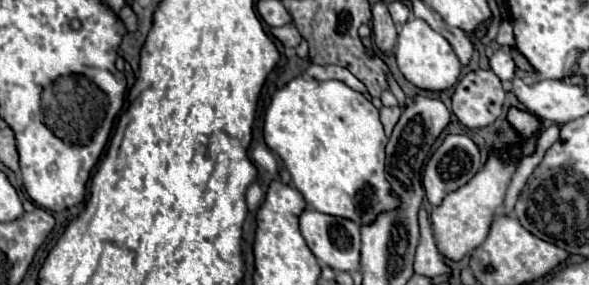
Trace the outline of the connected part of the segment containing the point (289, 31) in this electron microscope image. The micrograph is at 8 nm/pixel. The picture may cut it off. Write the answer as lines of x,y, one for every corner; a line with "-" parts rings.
286,24
286,26
280,26
280,28
270,28
270,34
274,38
278,38
284,48
296,48
302,40
302,36
300,36
300,32
296,30
294,24

